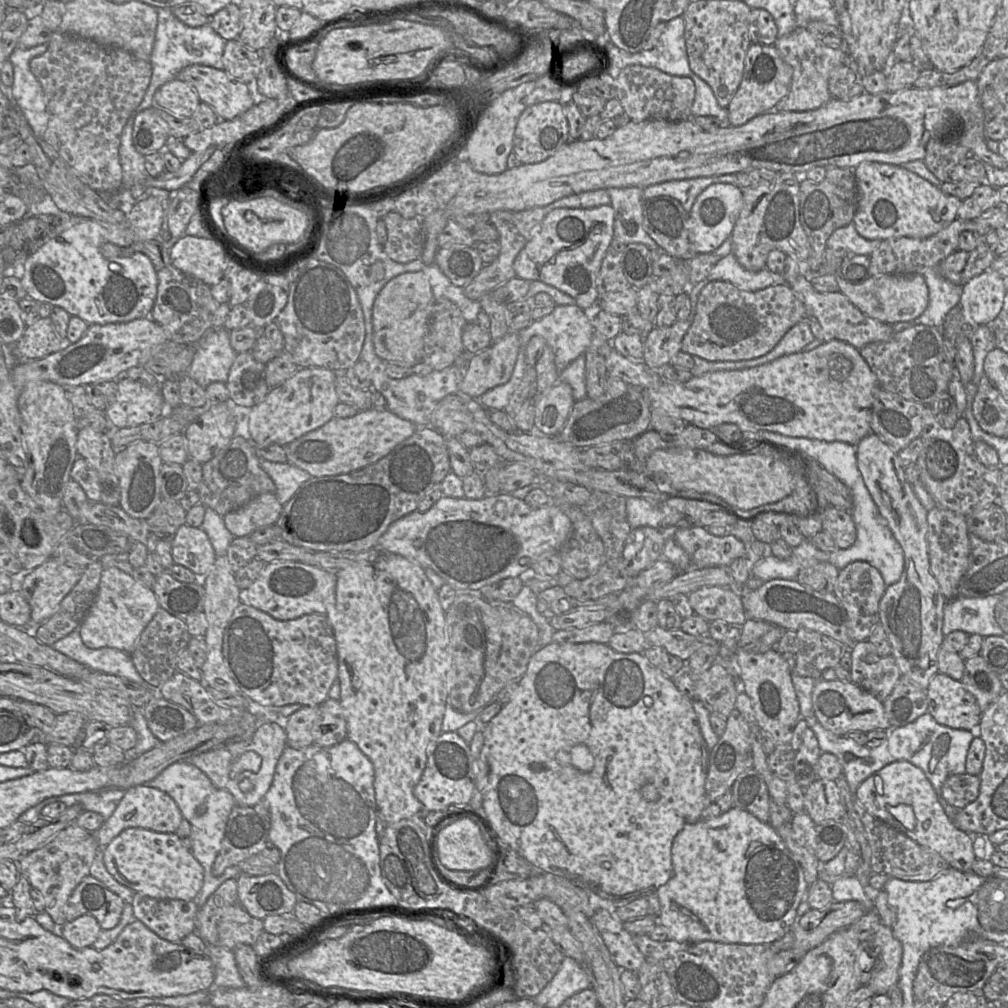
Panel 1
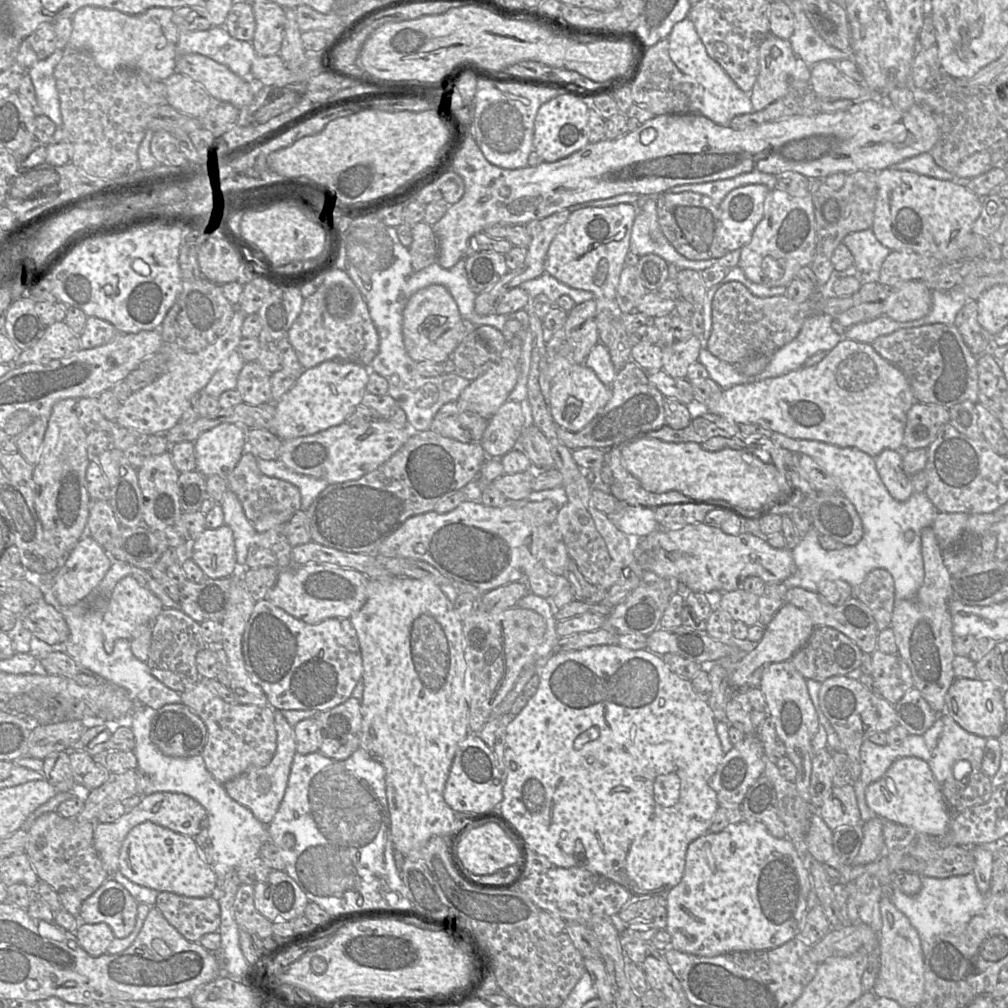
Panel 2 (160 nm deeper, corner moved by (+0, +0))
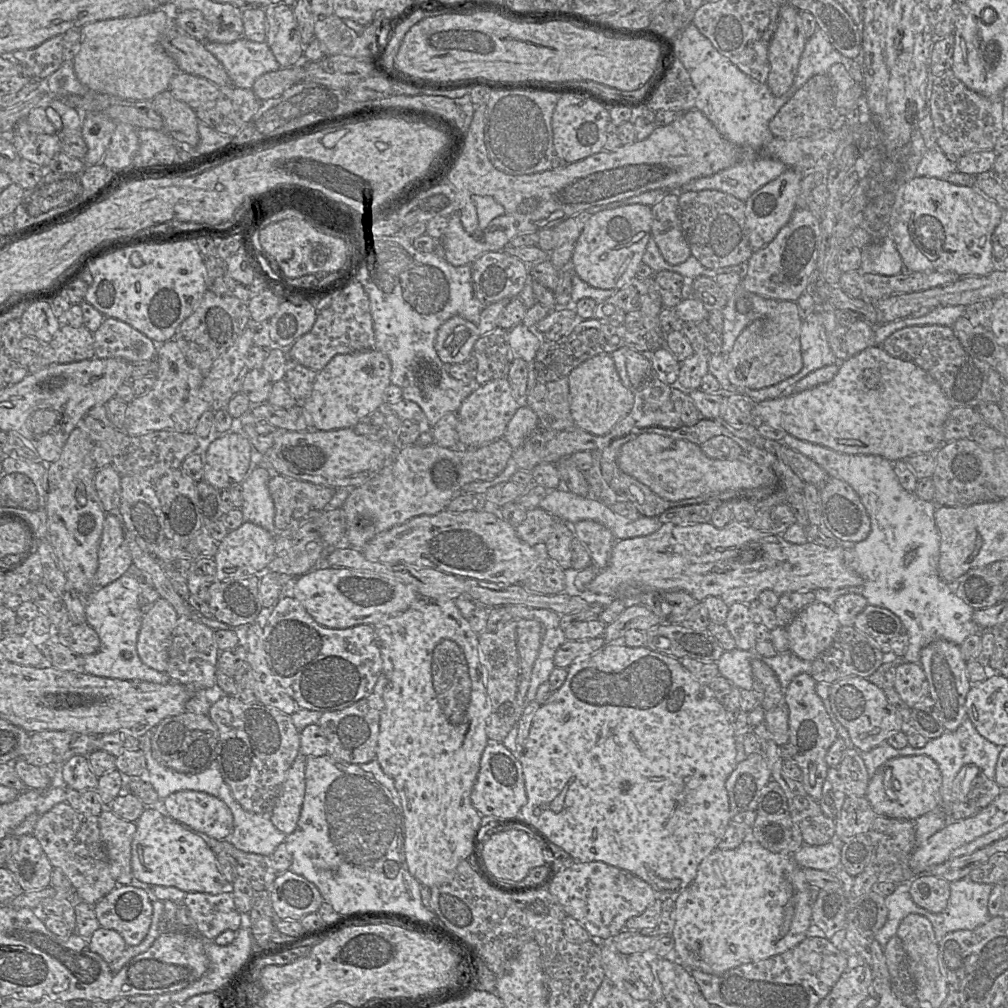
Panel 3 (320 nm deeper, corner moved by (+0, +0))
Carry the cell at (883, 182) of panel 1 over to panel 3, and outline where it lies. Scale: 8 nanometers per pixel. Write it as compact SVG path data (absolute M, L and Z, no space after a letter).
M916 176L902 181L894 189L888 235L893 238L908 271L983 276L996 269L992 235L1001 216L1002 208L973 186Z

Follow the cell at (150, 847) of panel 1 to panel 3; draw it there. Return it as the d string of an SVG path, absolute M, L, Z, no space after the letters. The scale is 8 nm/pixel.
M162 801L160 805L146 807L136 823L137 830L131 848L131 867L136 879L149 885L176 887L185 892L216 895L228 891L230 883L225 880L218 868L217 855L196 831L185 827L167 815L162 810Z

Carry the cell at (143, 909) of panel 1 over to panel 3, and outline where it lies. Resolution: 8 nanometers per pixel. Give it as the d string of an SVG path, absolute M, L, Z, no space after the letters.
M228 889L220 894L187 892L182 904L195 922L195 930L203 939L214 940L225 930L237 931L241 928L241 912L235 906L233 895Z

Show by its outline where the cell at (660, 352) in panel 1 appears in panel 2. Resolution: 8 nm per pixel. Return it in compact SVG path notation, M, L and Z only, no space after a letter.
M695 335L688 340L663 346L662 370L673 378L686 379L688 367L698 361L702 348L701 340Z

